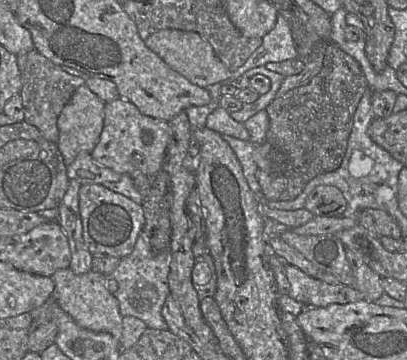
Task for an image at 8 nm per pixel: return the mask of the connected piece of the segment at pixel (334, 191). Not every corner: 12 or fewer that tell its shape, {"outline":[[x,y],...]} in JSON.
{"outline":[[321,185],[304,208],[315,217],[342,216],[347,201],[337,187]]}

